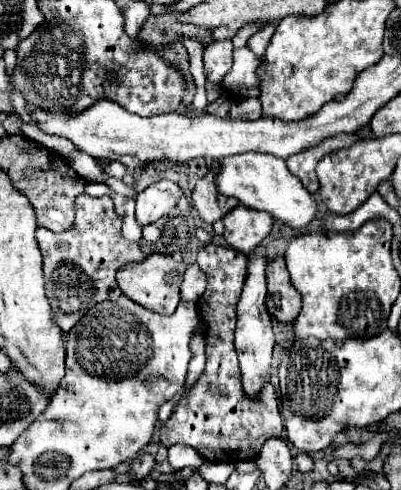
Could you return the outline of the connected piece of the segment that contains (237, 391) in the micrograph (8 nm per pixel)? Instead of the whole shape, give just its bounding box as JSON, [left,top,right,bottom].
[160,243,284,463]

